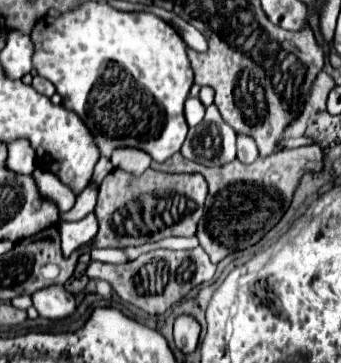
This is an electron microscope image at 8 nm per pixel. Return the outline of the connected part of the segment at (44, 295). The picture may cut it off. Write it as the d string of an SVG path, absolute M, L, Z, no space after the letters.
M50 286L46 290L38 290L38 294L32 294L34 308L40 316L50 320L62 320L76 310L76 300L70 292L62 290L62 286Z

